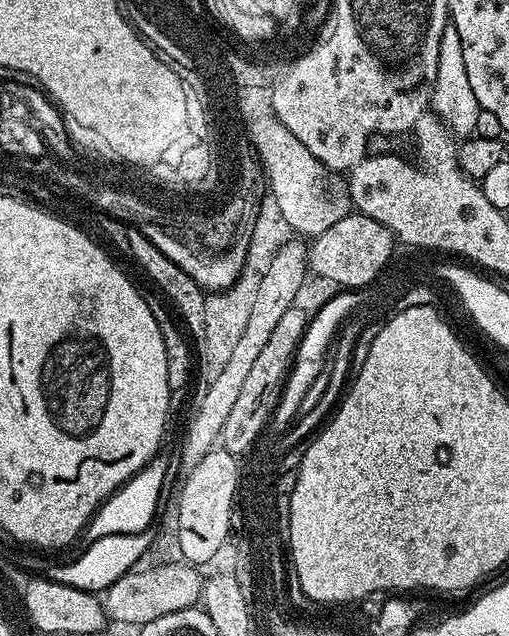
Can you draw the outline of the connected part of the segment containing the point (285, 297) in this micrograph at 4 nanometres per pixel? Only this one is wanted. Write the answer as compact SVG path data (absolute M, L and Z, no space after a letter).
M291 238L283 244L273 259L266 272L261 275L258 282L258 293L255 294L255 303L252 305L251 315L248 316L247 327L245 327L239 342L232 351L229 361L217 375L208 381L209 389L201 396L201 405L185 432L185 445L181 448L182 469L193 468L207 453L213 451L215 445L220 441L221 431L227 422L227 414L235 410L235 401L239 398L239 390L243 390L243 381L250 373L255 358L258 357L267 343L267 338L278 325L279 318L287 313L287 310L296 302L296 295L310 271L309 248L306 241L301 238Z

